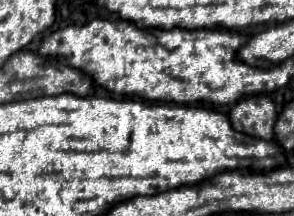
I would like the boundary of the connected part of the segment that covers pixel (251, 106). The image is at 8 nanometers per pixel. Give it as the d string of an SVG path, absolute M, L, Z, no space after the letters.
M248 96L234 104L230 110L230 122L234 130L242 130L248 136L274 140L276 108L268 96Z

